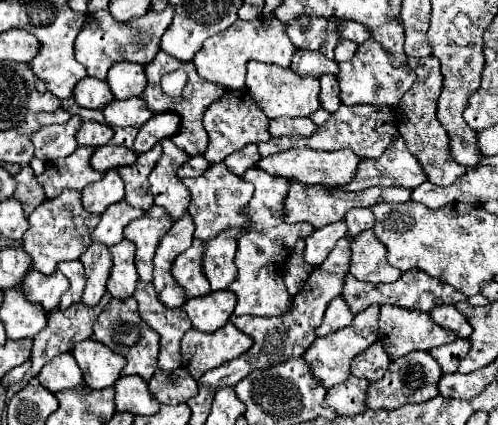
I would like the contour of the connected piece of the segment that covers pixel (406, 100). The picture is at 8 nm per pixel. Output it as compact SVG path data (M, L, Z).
M429 55L427 59L413 59L409 57L409 67L417 73L417 81L413 87L403 95L403 99L397 105L397 129L399 135L405 139L407 149L417 157L421 167L427 171L427 177L435 185L451 185L459 175L465 173L465 167L455 163L449 151L449 137L445 129L441 127L437 119L437 97L441 93L441 69L439 69L439 59Z

